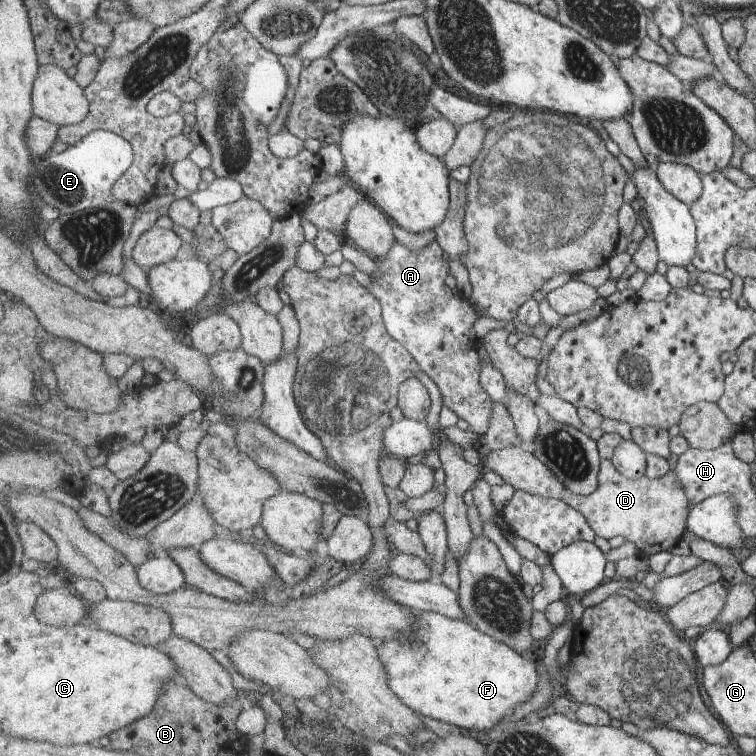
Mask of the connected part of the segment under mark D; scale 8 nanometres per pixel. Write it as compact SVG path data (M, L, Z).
M603 459L598 480L600 484L594 494L575 495L569 491L563 500L585 516L597 537L607 541L621 536L649 556L669 550L683 540L688 528L690 501L674 470L656 480L645 475L629 478L619 473L612 460Z

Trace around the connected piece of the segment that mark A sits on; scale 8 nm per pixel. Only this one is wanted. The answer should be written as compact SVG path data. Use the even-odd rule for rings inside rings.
M397 240L387 255L375 258L379 272L369 276L373 283L368 290L381 304L384 322L390 336L405 346L421 370L438 386L444 406L467 421L470 430L479 436L484 436L489 431L494 402L482 386L483 360L478 352L480 342L473 336L473 326L480 316L477 316L470 299L465 299L459 291L451 290L447 286L447 275L451 272L451 264L443 260L443 253L443 248L436 241L421 251L413 251Z

